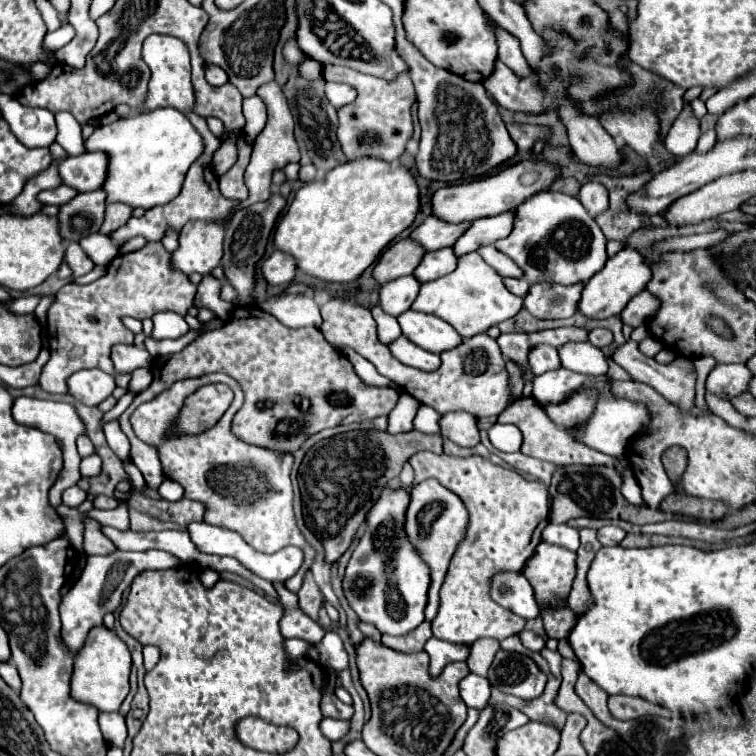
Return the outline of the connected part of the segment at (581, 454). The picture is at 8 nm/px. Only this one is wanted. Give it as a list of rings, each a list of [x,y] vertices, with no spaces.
[[[521,398],[515,400],[511,406],[507,406],[501,414],[499,414],[499,422],[503,424],[515,424],[521,432],[523,432],[523,446],[521,452],[525,452],[527,456],[539,458],[539,460],[547,460],[551,464],[557,466],[569,466],[569,464],[587,464],[587,466],[617,466],[619,462],[613,456],[595,452],[591,448],[587,448],[585,444],[579,444],[573,434],[569,434],[565,428],[559,428],[555,424],[551,424],[547,420],[547,414],[543,412],[543,408],[533,400],[533,398]]]

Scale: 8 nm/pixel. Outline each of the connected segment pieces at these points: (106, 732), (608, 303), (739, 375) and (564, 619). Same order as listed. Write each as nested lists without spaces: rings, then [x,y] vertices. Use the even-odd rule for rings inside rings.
[[[101,712],[99,728],[103,732],[103,738],[111,746],[119,746],[119,748],[123,746],[125,738],[127,738],[127,726],[125,726],[125,718],[119,712]]]
[[[623,248],[615,256],[607,260],[607,264],[585,284],[581,302],[579,302],[579,312],[591,318],[609,318],[621,314],[621,310],[627,306],[627,302],[645,290],[647,280],[651,280],[651,268],[647,268],[647,258],[637,252],[635,248]]]
[[[717,364],[709,376],[705,388],[717,394],[719,398],[731,400],[747,390],[751,380],[751,370],[745,364]]]
[[[565,602],[565,606],[561,608],[547,608],[543,606],[541,608],[541,618],[543,618],[543,624],[545,624],[545,630],[547,630],[547,636],[549,638],[567,638],[571,628],[575,626],[575,612],[571,612],[569,604]]]

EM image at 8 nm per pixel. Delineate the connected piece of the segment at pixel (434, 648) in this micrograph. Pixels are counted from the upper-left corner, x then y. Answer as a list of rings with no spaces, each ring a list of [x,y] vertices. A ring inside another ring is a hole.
[[[431,638],[431,640],[425,644],[425,650],[427,650],[427,654],[431,656],[431,666],[429,666],[431,676],[439,676],[441,670],[443,670],[449,662],[466,661],[470,653],[470,646],[451,644],[451,642]]]

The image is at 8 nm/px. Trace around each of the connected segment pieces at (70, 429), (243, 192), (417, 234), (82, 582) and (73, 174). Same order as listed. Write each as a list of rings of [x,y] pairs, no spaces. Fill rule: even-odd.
[[[25,396],[15,400],[15,404],[13,404],[13,418],[15,418],[19,424],[23,424],[23,426],[33,426],[33,428],[39,428],[39,430],[55,436],[55,438],[59,440],[59,446],[63,448],[63,460],[65,460],[63,472],[61,472],[61,478],[55,482],[55,486],[53,486],[51,492],[49,492],[51,506],[57,508],[57,506],[61,504],[61,494],[63,494],[67,488],[75,486],[77,480],[81,478],[81,474],[79,474],[79,462],[81,462],[81,458],[79,458],[79,454],[77,454],[75,442],[77,442],[79,436],[85,434],[83,420],[81,420],[81,416],[77,416],[77,410],[75,410],[73,404],[55,402],[55,400],[37,400],[37,398],[25,398]]]
[[[239,138],[237,148],[239,148],[239,158],[237,158],[237,162],[233,164],[233,168],[219,178],[219,190],[221,190],[221,194],[223,194],[225,198],[243,202],[243,200],[249,196],[247,186],[245,186],[245,182],[243,182],[243,174],[245,174],[245,168],[247,168],[247,164],[249,164],[251,146],[245,144],[245,142]]]
[[[429,216],[419,228],[413,230],[411,238],[421,242],[423,248],[427,252],[445,248],[445,246],[453,246],[455,240],[471,226],[471,222],[463,222],[463,224],[447,224],[445,220],[439,220],[437,216]]]
[[[117,550],[109,556],[91,556],[87,558],[87,566],[81,574],[81,578],[69,588],[69,592],[63,596],[59,614],[61,614],[61,636],[67,648],[75,654],[79,648],[83,648],[85,636],[93,626],[103,624],[103,616],[107,612],[113,612],[119,602],[123,590],[133,582],[133,578],[141,570],[165,570],[179,566],[179,558],[175,558],[169,552],[163,550],[147,550],[147,552],[123,552]]]
[[[85,152],[81,156],[69,156],[59,166],[63,184],[79,190],[91,192],[103,186],[107,178],[107,154],[105,152]]]

